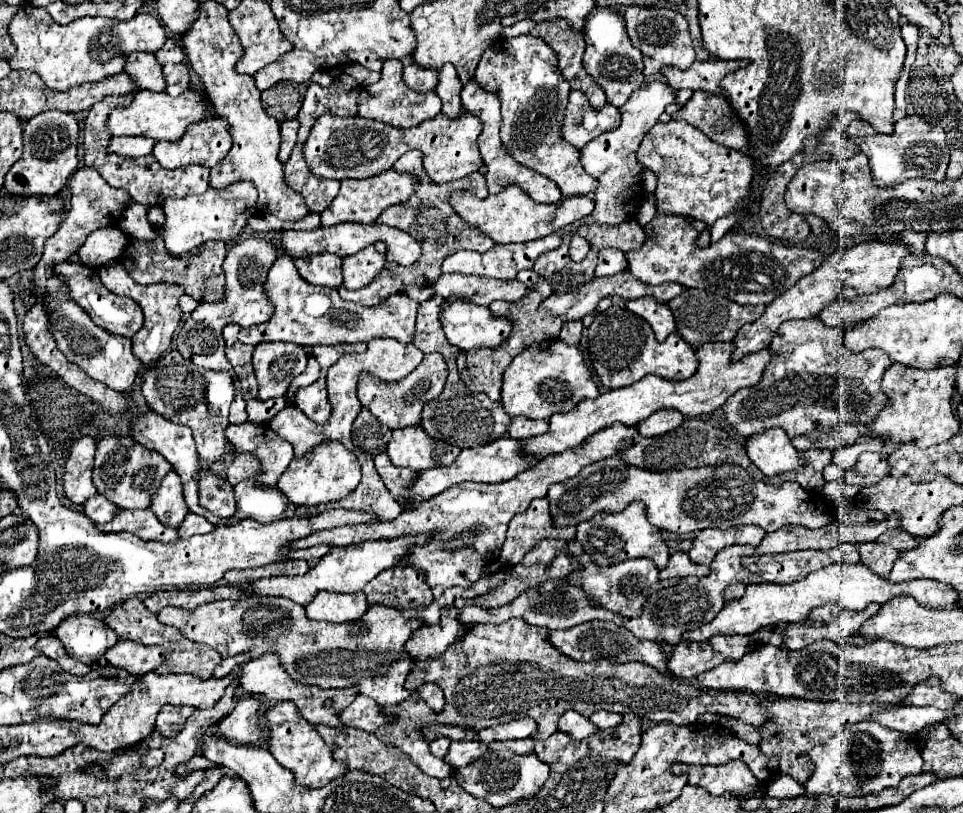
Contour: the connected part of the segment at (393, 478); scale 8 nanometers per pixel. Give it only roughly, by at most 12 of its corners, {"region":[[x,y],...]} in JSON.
{"region":[[387,453],[375,455],[381,479],[405,507],[401,495],[417,473],[395,467]]}

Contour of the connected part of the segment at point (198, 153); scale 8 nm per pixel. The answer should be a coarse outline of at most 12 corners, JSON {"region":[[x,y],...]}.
{"region":[[227,121],[195,123],[181,141],[157,141],[165,169],[217,165],[231,149]]}

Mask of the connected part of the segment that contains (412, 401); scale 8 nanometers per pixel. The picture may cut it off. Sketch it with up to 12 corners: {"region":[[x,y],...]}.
{"region":[[429,353],[401,381],[361,373],[357,399],[389,429],[419,423],[447,363]]}

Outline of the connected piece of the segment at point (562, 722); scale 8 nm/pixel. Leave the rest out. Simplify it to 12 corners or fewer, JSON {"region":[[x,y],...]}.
{"region":[[577,711],[563,713],[559,731],[581,741],[597,727]]}

